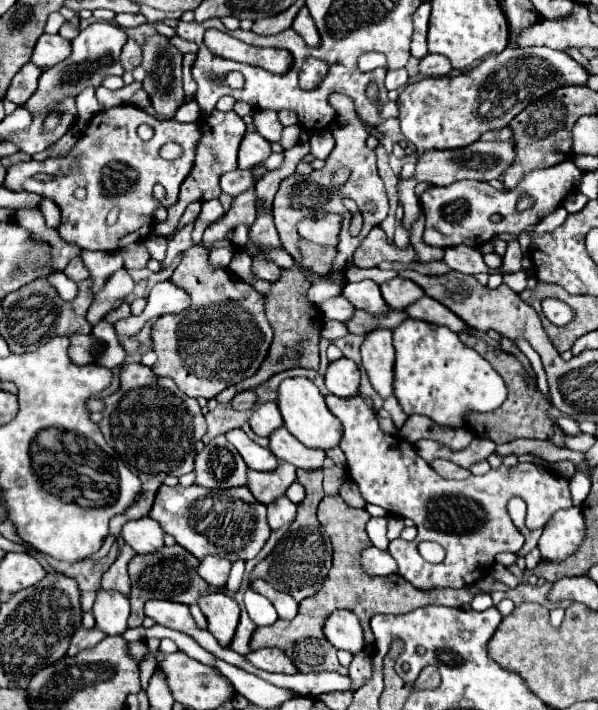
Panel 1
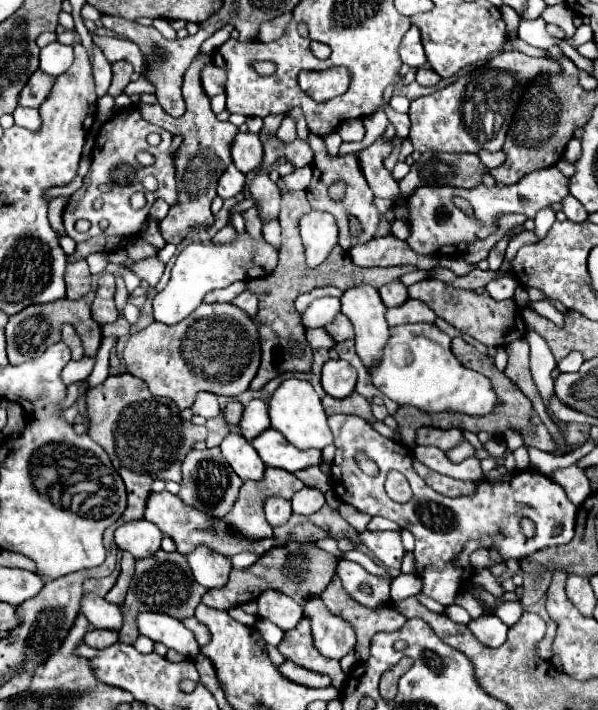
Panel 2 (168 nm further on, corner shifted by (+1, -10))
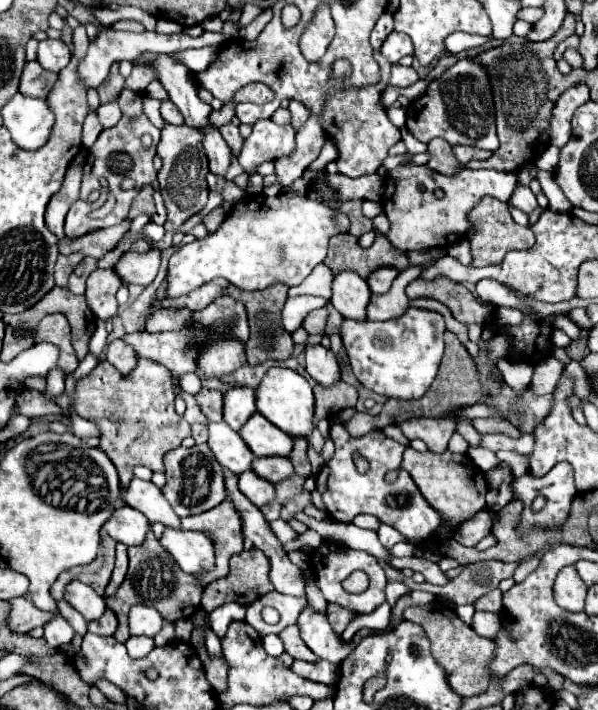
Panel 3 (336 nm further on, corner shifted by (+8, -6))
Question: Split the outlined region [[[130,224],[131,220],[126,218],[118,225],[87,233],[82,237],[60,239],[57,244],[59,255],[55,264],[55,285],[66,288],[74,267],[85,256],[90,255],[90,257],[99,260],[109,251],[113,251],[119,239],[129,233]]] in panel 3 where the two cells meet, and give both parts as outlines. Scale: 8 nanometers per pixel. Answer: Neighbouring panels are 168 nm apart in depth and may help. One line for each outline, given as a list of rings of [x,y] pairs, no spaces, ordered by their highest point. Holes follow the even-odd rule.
[[[126,218],[124,222],[118,223],[118,225],[87,233],[82,237],[65,237],[58,241],[58,252],[63,255],[80,252],[84,256],[90,255],[90,257],[99,260],[109,251],[113,251],[119,239],[129,233],[130,224],[131,220]]]
[[[80,252],[68,255],[59,254],[55,264],[55,285],[66,288],[67,285],[69,285],[68,279],[75,269],[74,267],[76,267],[76,265],[78,265],[84,257],[84,254],[81,254]]]

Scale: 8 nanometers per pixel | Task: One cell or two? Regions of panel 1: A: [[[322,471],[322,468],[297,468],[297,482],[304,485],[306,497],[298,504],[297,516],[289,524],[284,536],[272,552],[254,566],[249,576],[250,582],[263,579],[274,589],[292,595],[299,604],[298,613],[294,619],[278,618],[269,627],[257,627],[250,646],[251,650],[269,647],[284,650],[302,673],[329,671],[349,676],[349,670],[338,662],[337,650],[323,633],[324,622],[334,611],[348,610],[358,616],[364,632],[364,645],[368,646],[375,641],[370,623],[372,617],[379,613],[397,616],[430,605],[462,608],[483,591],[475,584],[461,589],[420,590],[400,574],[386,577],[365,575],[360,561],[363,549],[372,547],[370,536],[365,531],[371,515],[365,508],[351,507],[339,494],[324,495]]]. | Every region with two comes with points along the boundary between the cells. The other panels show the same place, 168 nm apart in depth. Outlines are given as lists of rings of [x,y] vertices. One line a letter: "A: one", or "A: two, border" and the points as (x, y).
A: two, border (325, 495), (318, 503), (316, 518), (330, 543), (331, 565), (318, 590), (298, 603)

